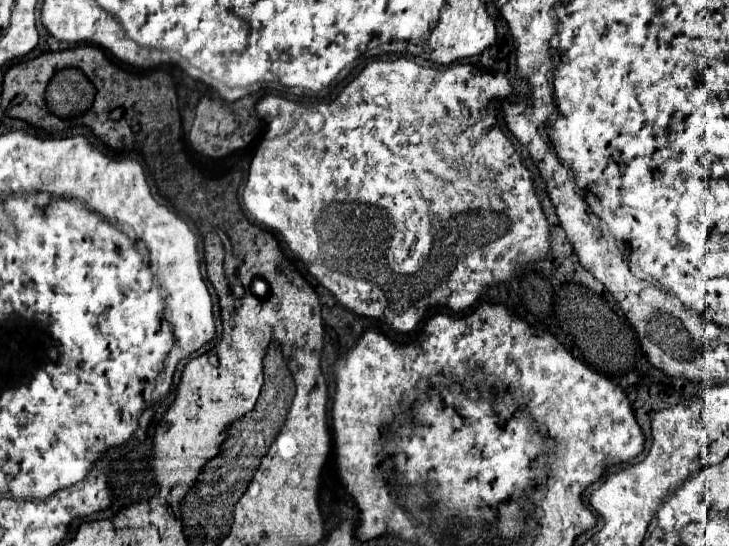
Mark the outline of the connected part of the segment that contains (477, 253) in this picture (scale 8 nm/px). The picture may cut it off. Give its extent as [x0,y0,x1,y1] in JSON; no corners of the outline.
[243,56,551,334]

